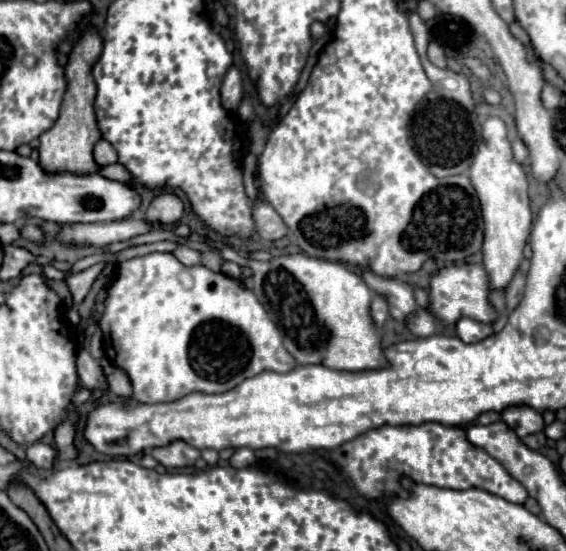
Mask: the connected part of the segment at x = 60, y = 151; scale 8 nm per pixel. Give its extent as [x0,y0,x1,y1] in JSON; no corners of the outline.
[39,32,103,174]

